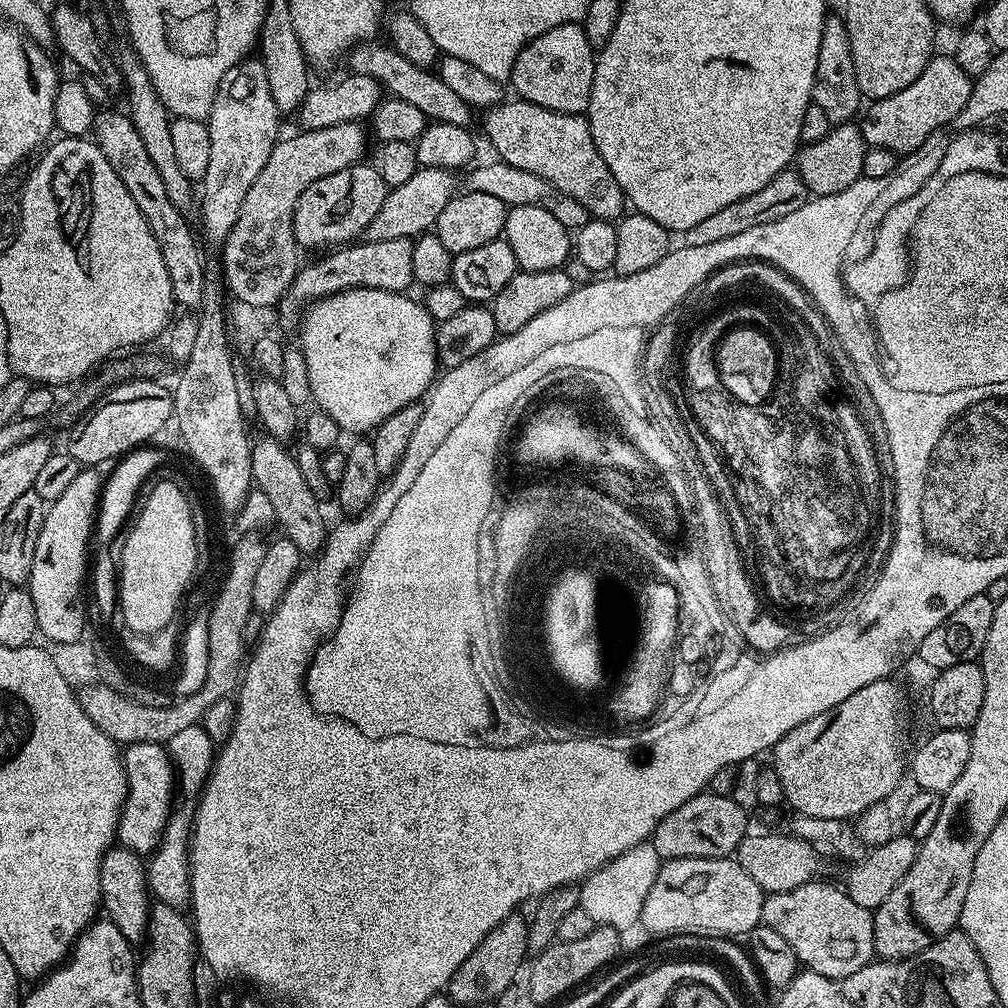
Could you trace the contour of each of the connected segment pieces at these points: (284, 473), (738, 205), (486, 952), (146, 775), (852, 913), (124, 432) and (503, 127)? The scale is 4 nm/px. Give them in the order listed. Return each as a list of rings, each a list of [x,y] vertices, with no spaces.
[[[267,434],[261,440],[253,439],[252,447],[252,478],[255,487],[270,498],[270,506],[274,506],[275,523],[280,524],[283,535],[302,554],[315,554],[323,547],[326,539],[324,528],[324,512],[316,501],[316,492],[308,485],[300,464],[287,452],[281,441]]]
[[[789,166],[771,180],[762,190],[754,190],[754,194],[746,194],[746,198],[738,198],[738,202],[730,202],[723,210],[710,214],[703,222],[690,226],[682,234],[685,249],[690,246],[707,246],[713,242],[722,242],[725,238],[734,238],[734,234],[743,234],[746,230],[754,230],[754,226],[762,226],[766,222],[774,222],[778,218],[786,218],[786,214],[794,214],[810,198],[806,182],[802,182],[800,173]]]
[[[513,914],[507,916],[497,928],[490,930],[486,938],[482,938],[482,942],[470,954],[470,958],[466,958],[466,962],[462,962],[462,966],[458,966],[458,970],[452,975],[452,982],[446,992],[453,1005],[484,1004],[487,1000],[499,1001],[506,989],[517,983],[516,975],[519,974],[520,967],[521,972],[525,967],[524,955],[529,955],[530,952],[528,925],[527,919],[523,920],[520,914]]]
[[[154,742],[129,744],[123,749],[124,773],[128,783],[128,793],[120,811],[120,821],[116,827],[116,840],[131,852],[142,858],[151,854],[164,833],[168,816],[174,803],[174,769],[172,757],[165,745]]]
[[[813,878],[794,890],[767,893],[762,906],[762,920],[790,942],[797,961],[805,969],[826,978],[846,978],[862,970],[862,966],[873,963],[876,956],[873,913],[858,906],[843,887],[823,884],[820,878]]]
[[[159,379],[131,380],[98,397],[68,432],[66,451],[81,466],[104,466],[107,460],[119,461],[129,452],[147,445],[151,436],[163,430],[174,416],[174,396]]]
[[[508,98],[487,109],[483,116],[484,132],[499,159],[518,166],[518,170],[537,172],[546,182],[562,190],[562,194],[570,194],[570,198],[582,202],[589,217],[615,221],[625,215],[625,194],[618,182],[614,182],[610,166],[602,162],[602,154],[594,146],[590,126],[583,115],[546,110],[546,106],[534,102]]]

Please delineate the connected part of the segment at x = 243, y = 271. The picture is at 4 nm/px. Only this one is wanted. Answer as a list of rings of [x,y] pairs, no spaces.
[[[350,123],[309,128],[300,130],[289,140],[280,138],[276,141],[266,166],[258,171],[258,178],[254,179],[243,199],[238,220],[222,243],[222,280],[232,300],[241,300],[257,310],[264,310],[275,309],[284,299],[302,267],[301,249],[292,229],[298,198],[302,198],[302,190],[306,190],[310,182],[318,182],[318,178],[326,178],[326,174],[338,174],[338,170],[346,170],[365,159],[364,147],[370,136],[360,127],[359,123]]]

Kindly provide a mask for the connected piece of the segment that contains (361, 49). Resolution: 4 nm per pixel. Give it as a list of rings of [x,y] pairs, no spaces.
[[[365,42],[355,49],[347,57],[351,71],[355,74],[366,74],[370,78],[378,81],[381,89],[389,97],[396,97],[402,102],[410,102],[413,106],[418,106],[418,110],[424,114],[429,121],[438,124],[449,124],[450,126],[462,126],[468,128],[471,125],[473,109],[469,108],[446,82],[435,71],[414,66],[414,62],[406,62],[402,54],[398,54],[387,43]]]

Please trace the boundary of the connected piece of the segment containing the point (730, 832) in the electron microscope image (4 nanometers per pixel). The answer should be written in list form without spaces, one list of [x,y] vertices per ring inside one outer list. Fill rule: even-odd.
[[[712,791],[699,792],[694,798],[690,798],[690,802],[682,802],[682,806],[678,806],[678,810],[670,810],[670,814],[666,814],[666,818],[662,818],[662,822],[658,822],[658,826],[651,834],[650,842],[654,846],[654,850],[658,850],[661,861],[677,860],[678,858],[722,860],[731,857],[737,846],[744,841],[745,836],[749,835],[749,813],[745,808],[738,806],[738,802],[734,802],[731,795],[719,796],[718,793]]]

